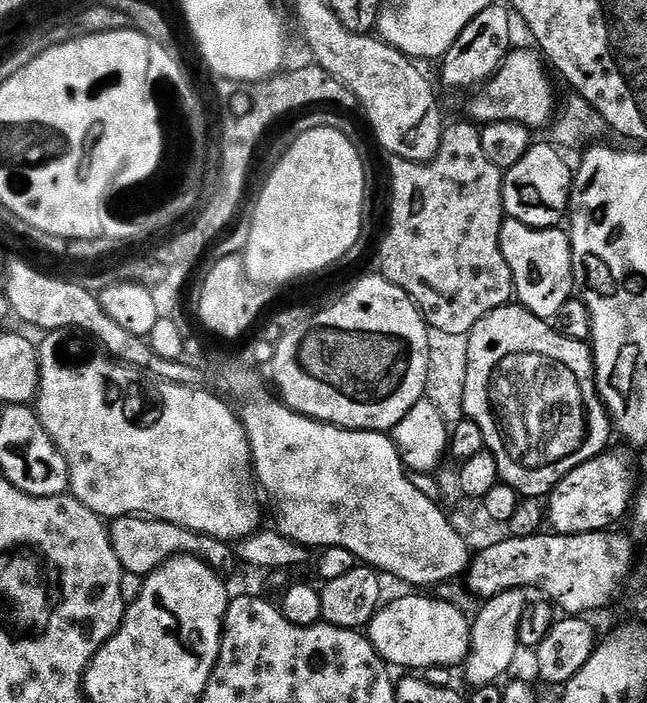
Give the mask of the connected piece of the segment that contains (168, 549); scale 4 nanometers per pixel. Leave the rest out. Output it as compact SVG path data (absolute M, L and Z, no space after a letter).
M117 516L111 521L112 545L114 554L118 554L118 562L125 573L132 572L139 578L147 578L157 568L185 554L203 558L207 563L216 566L223 558L224 552L221 541L213 540L211 536L201 536L188 528L179 528L165 520L150 520L143 516Z

